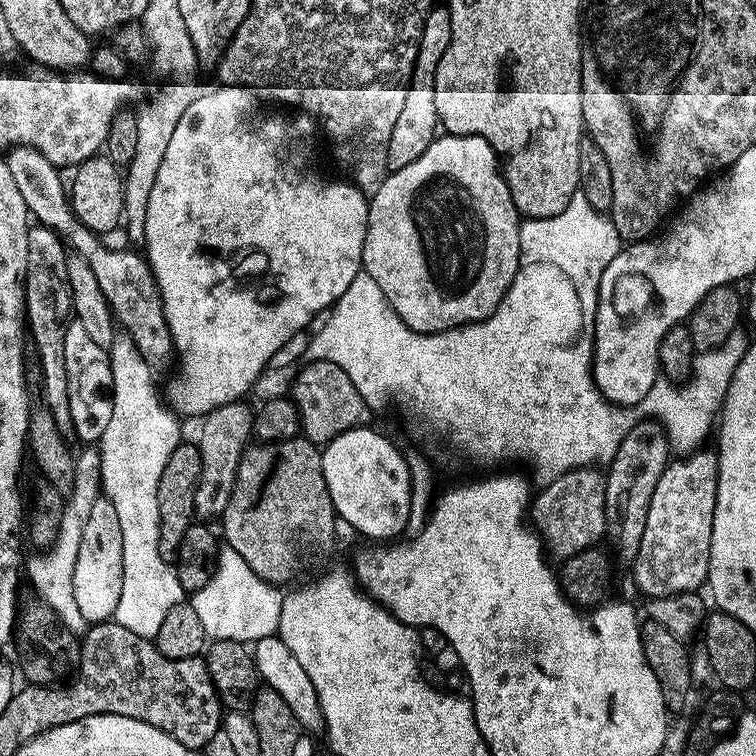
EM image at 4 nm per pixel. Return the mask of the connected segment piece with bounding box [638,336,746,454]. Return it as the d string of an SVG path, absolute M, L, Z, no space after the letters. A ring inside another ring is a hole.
M732 336L720 352L708 352L705 356L697 355L694 360L694 374L696 377L689 382L688 388L675 388L673 381L668 378L657 379L656 385L651 388L644 399L640 401L639 411L645 412L645 417L658 422L668 437L668 447L676 454L691 454L701 447L700 444L708 436L708 431L713 431L718 420L718 413L724 402L724 393L721 388L722 381L731 378L732 371L746 347L746 340L740 336ZM720 372L721 380L716 375ZM653 416L653 417L652 417Z

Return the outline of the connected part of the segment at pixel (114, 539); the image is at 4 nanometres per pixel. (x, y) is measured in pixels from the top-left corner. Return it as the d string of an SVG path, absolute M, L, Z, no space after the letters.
M101 495L90 506L90 514L82 526L78 558L74 564L74 600L82 610L85 622L111 621L116 614L118 598L122 598L122 526L114 502Z

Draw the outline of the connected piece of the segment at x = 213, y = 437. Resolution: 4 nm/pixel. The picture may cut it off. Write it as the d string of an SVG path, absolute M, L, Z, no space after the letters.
M237 402L218 406L209 415L203 417L205 436L198 440L200 450L200 481L194 494L194 506L196 516L201 521L211 521L211 516L223 517L224 507L228 501L228 493L232 490L234 483L234 473L240 463L242 447L236 441L236 427L240 420L251 421L254 416L253 409L247 408L247 403Z

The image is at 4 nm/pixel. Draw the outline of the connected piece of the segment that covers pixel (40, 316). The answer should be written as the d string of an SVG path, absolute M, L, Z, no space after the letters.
M37 223L28 230L28 275L24 278L24 302L26 305L26 324L30 336L36 339L36 348L40 351L40 372L44 375L44 392L48 395L48 404L56 408L67 397L68 365L64 359L64 330L60 324L64 315L73 311L72 290L68 287L68 261L64 256L65 245L61 235L55 230Z

